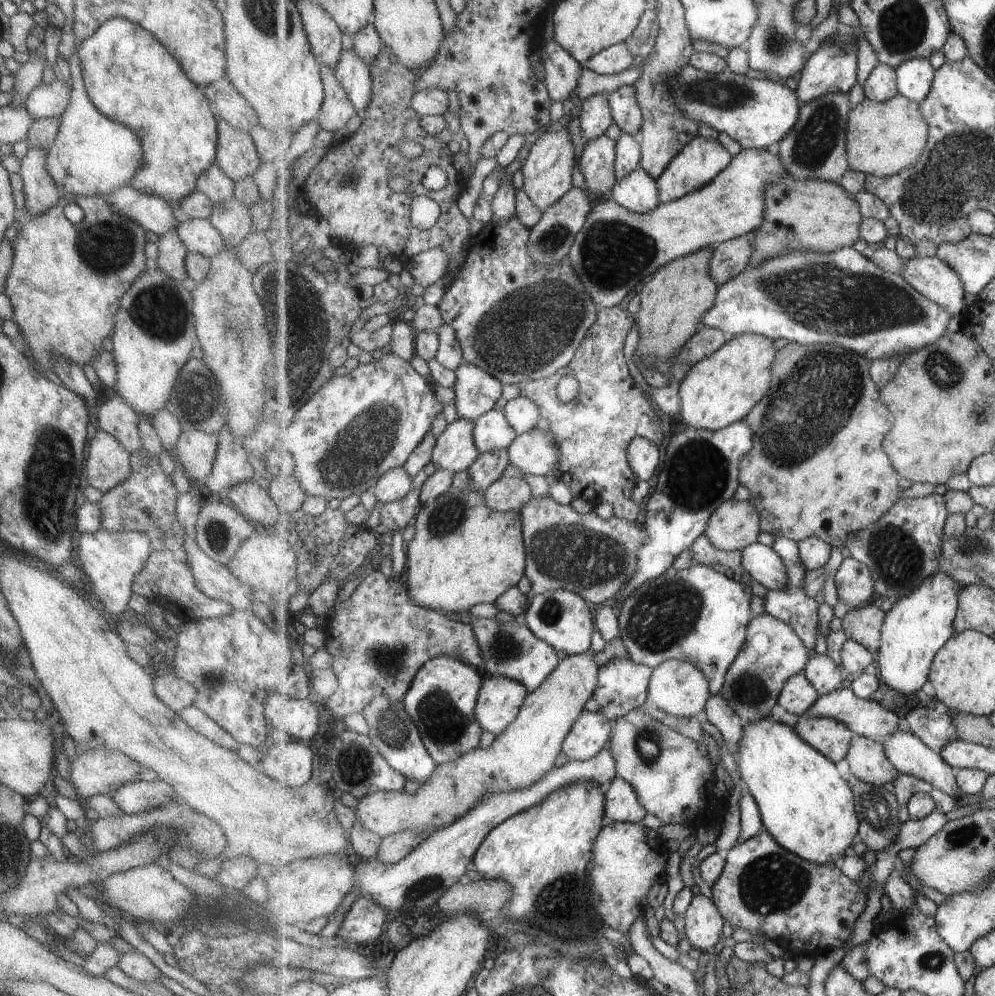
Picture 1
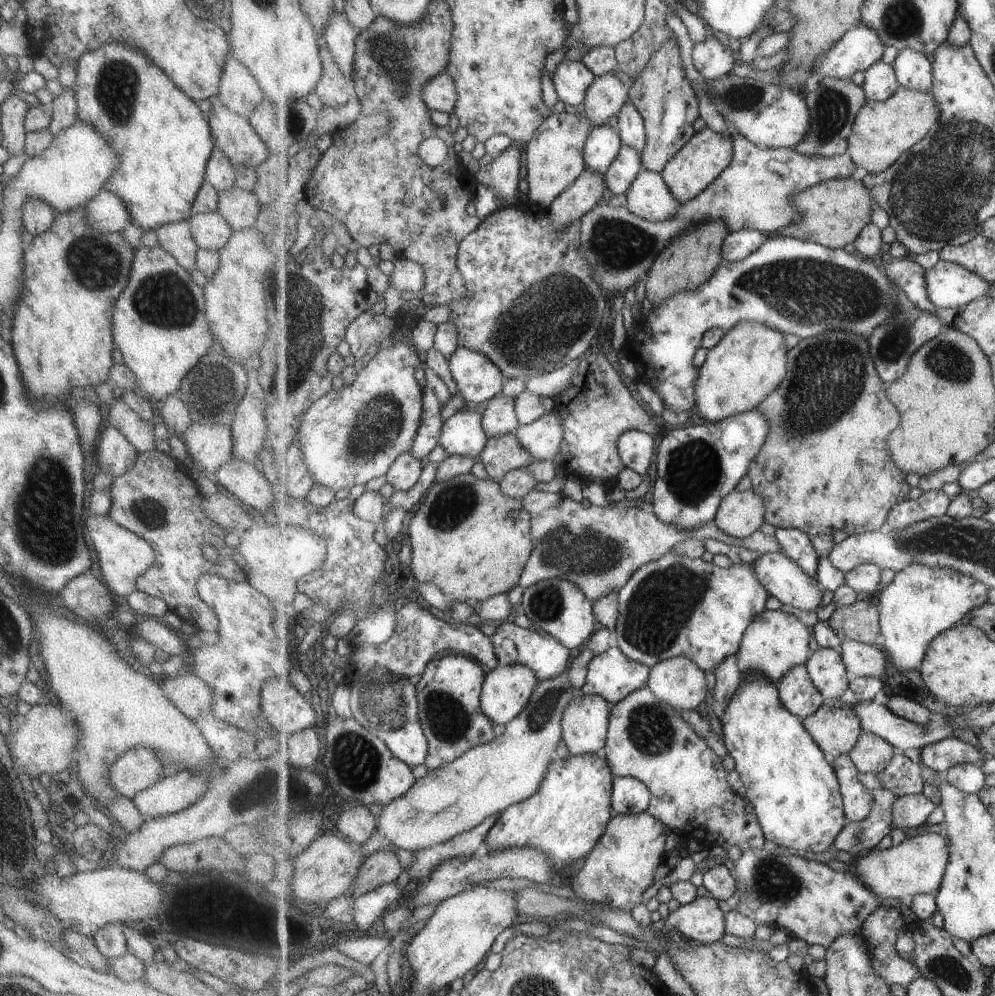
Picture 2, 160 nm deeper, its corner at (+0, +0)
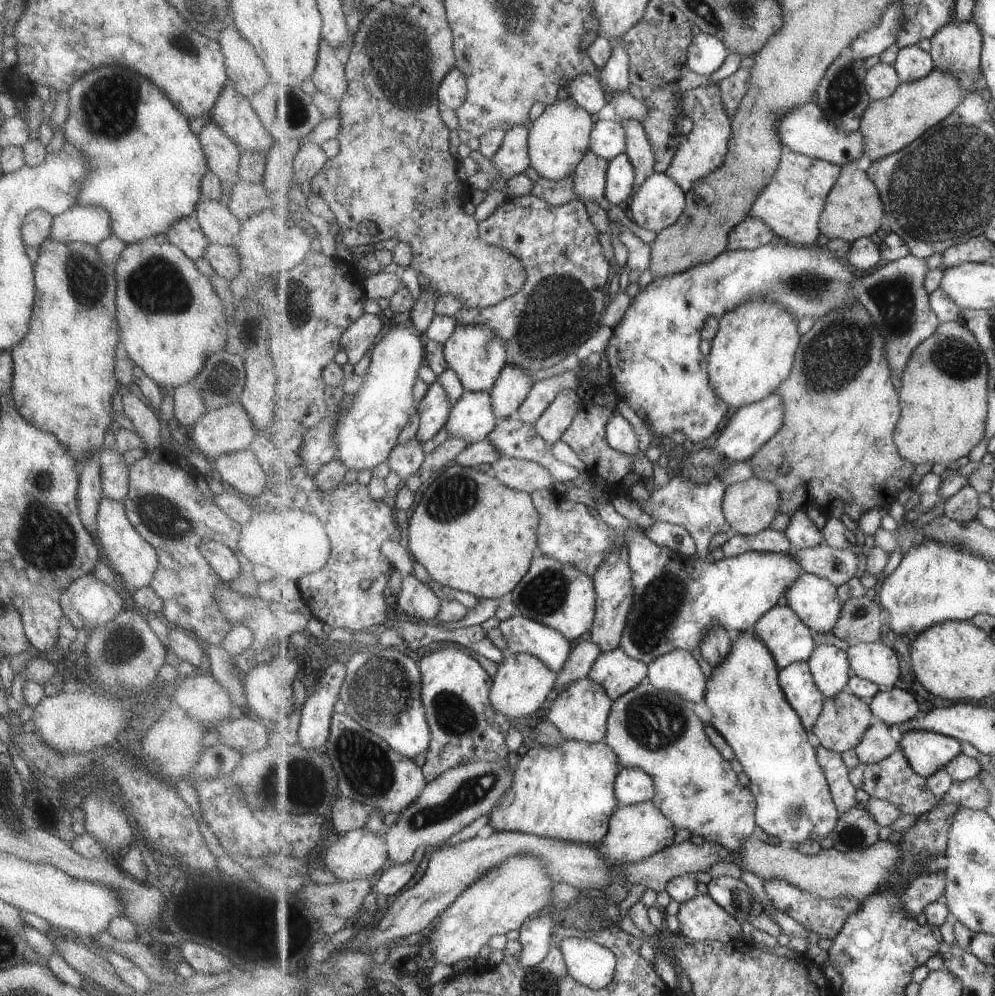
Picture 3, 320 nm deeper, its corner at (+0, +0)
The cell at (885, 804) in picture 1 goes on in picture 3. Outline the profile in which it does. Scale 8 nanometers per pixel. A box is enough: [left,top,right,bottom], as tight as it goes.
[817,744,861,813]

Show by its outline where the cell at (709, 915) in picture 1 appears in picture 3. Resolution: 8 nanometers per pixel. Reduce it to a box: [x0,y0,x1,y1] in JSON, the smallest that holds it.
[677,894,743,943]

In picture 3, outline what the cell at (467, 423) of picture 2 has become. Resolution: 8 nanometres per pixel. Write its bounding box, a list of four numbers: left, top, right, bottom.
[446,389,499,443]

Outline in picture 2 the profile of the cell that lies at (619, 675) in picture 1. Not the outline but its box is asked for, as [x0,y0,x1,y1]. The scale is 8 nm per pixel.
[584,644,650,705]

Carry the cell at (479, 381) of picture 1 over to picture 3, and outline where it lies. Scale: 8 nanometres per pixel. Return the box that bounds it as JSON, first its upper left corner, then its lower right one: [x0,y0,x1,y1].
[444,324,511,391]

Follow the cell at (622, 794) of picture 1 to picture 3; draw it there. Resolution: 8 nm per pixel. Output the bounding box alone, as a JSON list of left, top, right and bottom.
[615,767,656,806]

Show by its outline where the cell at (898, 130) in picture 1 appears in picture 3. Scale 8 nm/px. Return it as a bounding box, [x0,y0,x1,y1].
[859,69,967,161]

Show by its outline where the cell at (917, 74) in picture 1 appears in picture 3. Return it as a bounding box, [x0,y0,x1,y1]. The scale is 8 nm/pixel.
[894,45,935,83]

